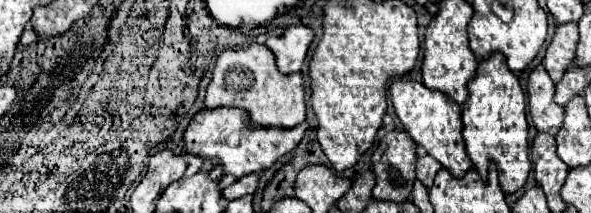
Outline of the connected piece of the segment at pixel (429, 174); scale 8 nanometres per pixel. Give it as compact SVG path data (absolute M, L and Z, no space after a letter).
M421 155L417 157L417 179L423 181L427 187L431 187L433 179L435 179L435 173L441 169L441 163L435 161L431 155Z

